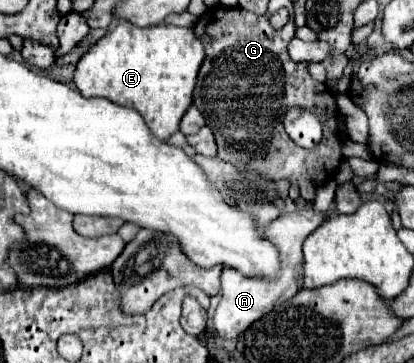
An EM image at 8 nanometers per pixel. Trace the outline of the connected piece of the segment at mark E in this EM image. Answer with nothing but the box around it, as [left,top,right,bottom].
[73,20,205,140]

